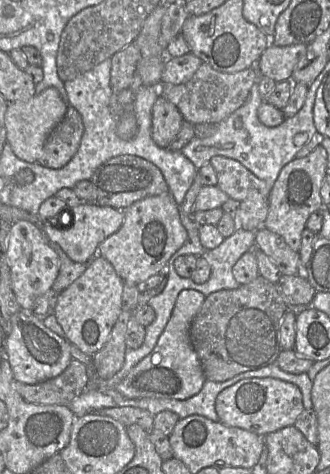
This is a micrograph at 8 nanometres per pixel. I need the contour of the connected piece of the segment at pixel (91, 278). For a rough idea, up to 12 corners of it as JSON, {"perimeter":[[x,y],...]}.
{"perimeter":[[96,255],[58,294],[66,340],[93,356],[122,312],[124,281]]}

